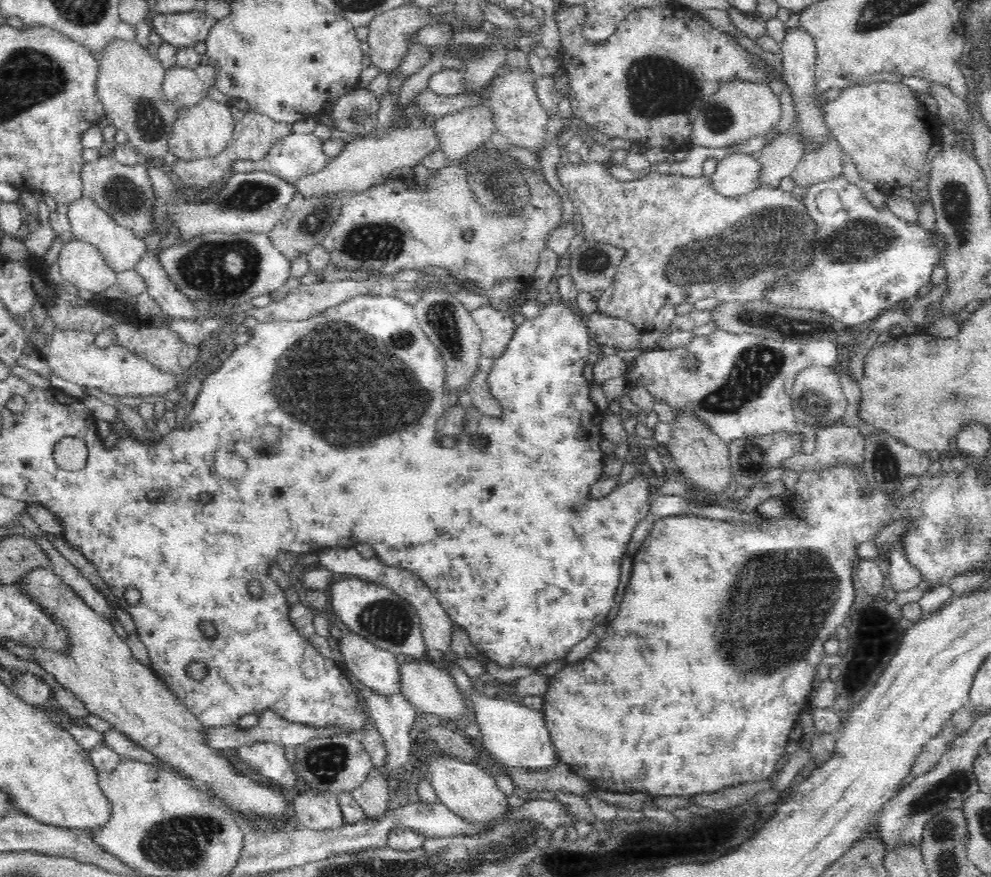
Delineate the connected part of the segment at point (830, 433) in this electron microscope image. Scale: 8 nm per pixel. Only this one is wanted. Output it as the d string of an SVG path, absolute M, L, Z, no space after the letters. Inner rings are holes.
M845 423L816 428L816 452L805 455L801 452L788 457L783 462L785 468L796 471L800 475L810 471L831 469L838 465L848 467L850 471L864 473L865 437L858 427Z

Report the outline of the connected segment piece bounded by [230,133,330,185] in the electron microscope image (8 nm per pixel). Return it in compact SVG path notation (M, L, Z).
M292 133L284 138L279 138L276 144L270 148L270 152L266 154L266 157L263 157L261 160L236 160L230 168L234 173L269 172L294 185L303 176L320 172L320 170L327 166L330 158L326 157L326 153L324 153L324 143L322 139L316 137L313 133Z

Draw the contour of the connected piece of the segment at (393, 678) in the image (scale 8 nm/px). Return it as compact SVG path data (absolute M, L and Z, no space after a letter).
M353 633L339 641L339 651L346 667L364 687L386 697L401 693L401 664L396 661L395 654Z

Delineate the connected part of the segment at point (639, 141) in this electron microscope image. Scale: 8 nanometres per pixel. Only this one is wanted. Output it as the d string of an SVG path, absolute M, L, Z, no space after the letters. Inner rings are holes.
M675 3L666 8L646 8L632 12L620 24L614 36L600 44L588 41L582 30L588 20L585 5L568 6L559 4L555 12L560 29L564 52L560 56L560 68L570 77L570 99L573 116L596 128L612 139L633 140L636 146L661 147L673 154L690 146L694 120L701 108L722 88L722 84L734 81L753 81L769 86L775 82L776 70L762 66L752 52L748 52L732 36L713 28L699 12L685 10Z

